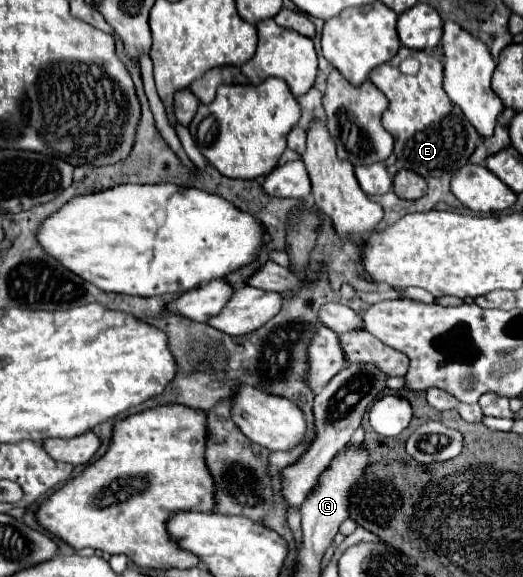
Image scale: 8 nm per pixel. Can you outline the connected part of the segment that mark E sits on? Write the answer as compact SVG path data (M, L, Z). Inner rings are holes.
M401 47L397 55L387 65L379 65L379 69L369 75L369 79L389 99L389 109L383 113L383 127L391 131L395 139L395 155L399 167L411 169L423 177L441 177L443 173L453 173L469 161L477 147L479 133L467 119L447 117L453 111L453 103L441 87L443 65L435 55ZM409 57L415 57L421 63L421 69L415 75L405 75L399 71L401 61Z

